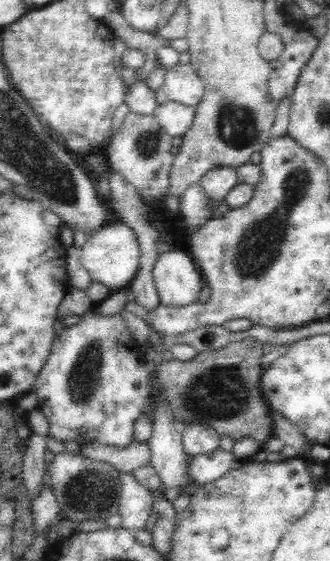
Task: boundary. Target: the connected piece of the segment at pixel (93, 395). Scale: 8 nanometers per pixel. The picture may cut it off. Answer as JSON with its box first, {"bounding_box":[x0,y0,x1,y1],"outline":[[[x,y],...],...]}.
{"bounding_box":[32,309,149,447],"outline":[[[94,309],[80,315],[80,321],[68,326],[55,338],[50,355],[42,366],[32,390],[37,395],[38,409],[49,421],[48,436],[57,441],[75,440],[83,446],[90,441],[112,447],[126,447],[134,439],[136,420],[149,399],[149,368],[143,348],[132,336],[118,315],[103,315]]]}

